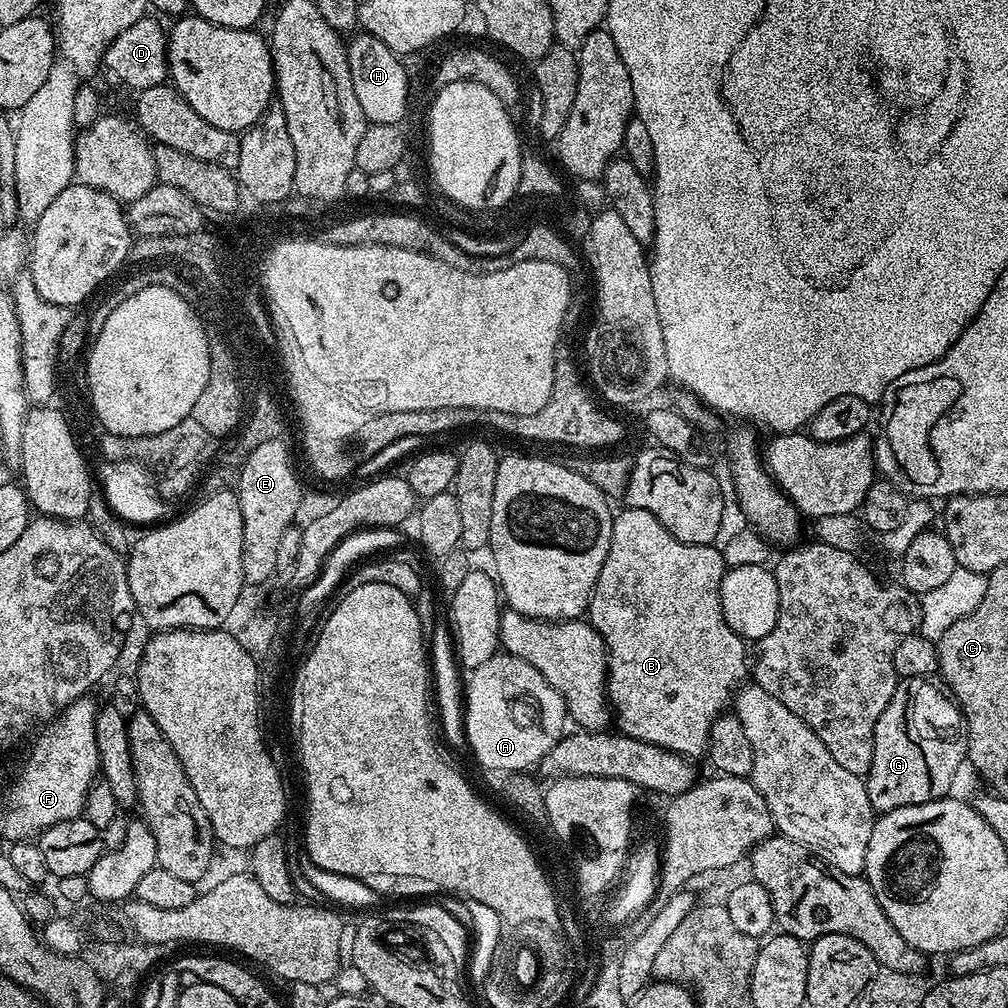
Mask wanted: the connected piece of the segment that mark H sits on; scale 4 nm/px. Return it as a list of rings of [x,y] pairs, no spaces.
[[[358,32],[347,45],[351,78],[365,118],[371,124],[400,124],[408,106],[410,81],[399,55],[390,51],[380,39],[365,32]]]

